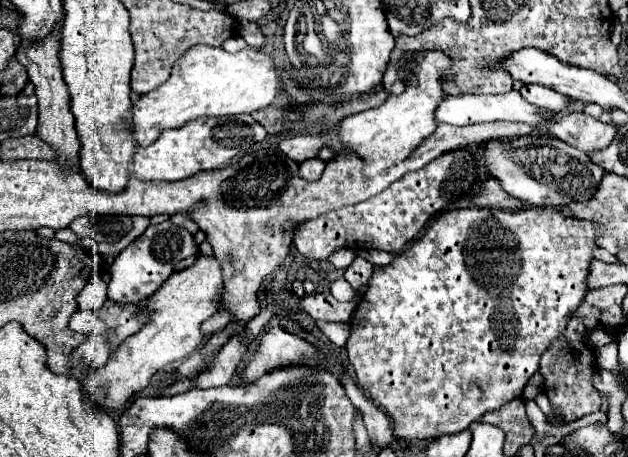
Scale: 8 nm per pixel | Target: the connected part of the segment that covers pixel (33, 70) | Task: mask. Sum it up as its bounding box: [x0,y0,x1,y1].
[16,19,80,165]

